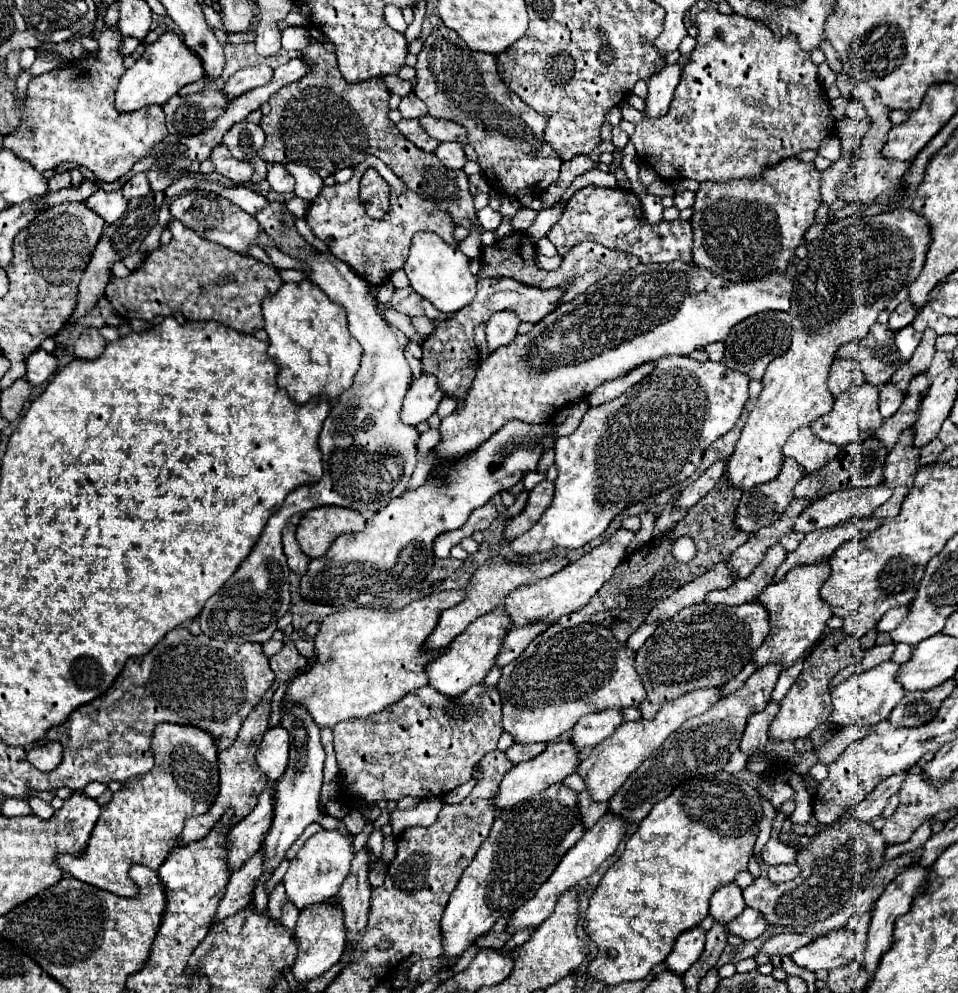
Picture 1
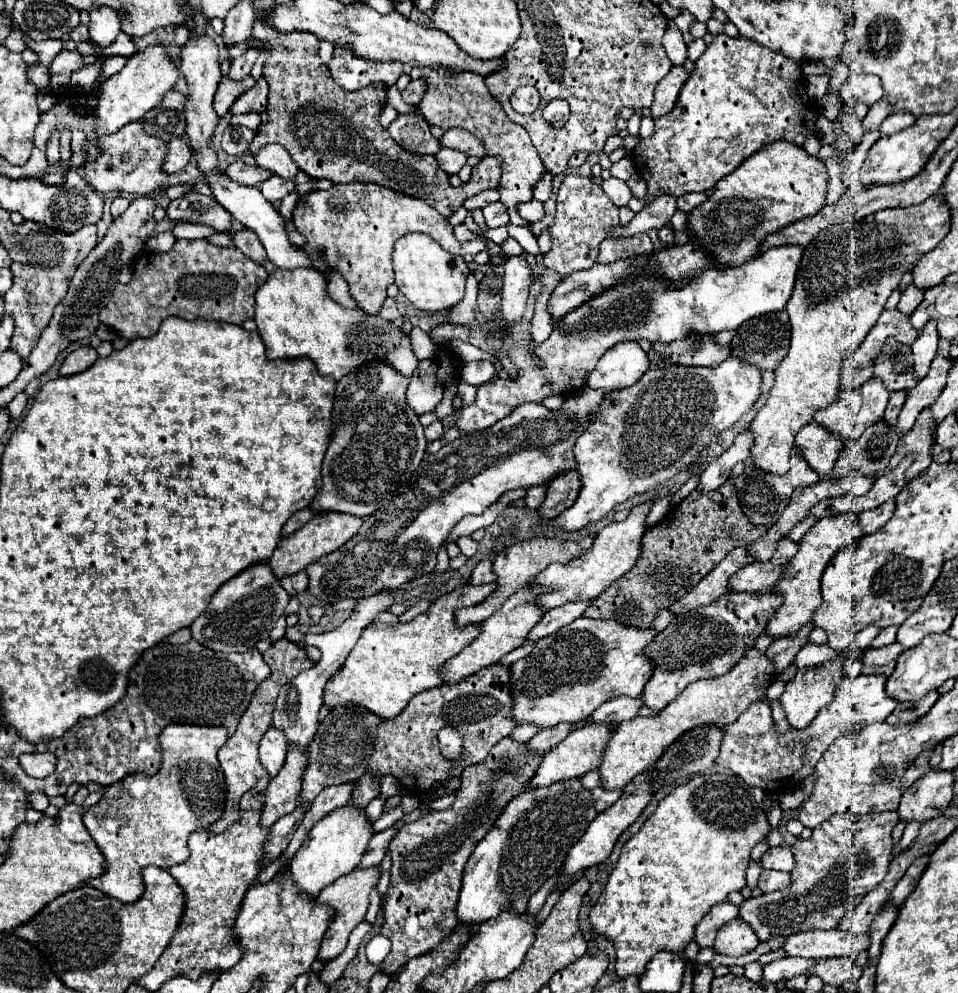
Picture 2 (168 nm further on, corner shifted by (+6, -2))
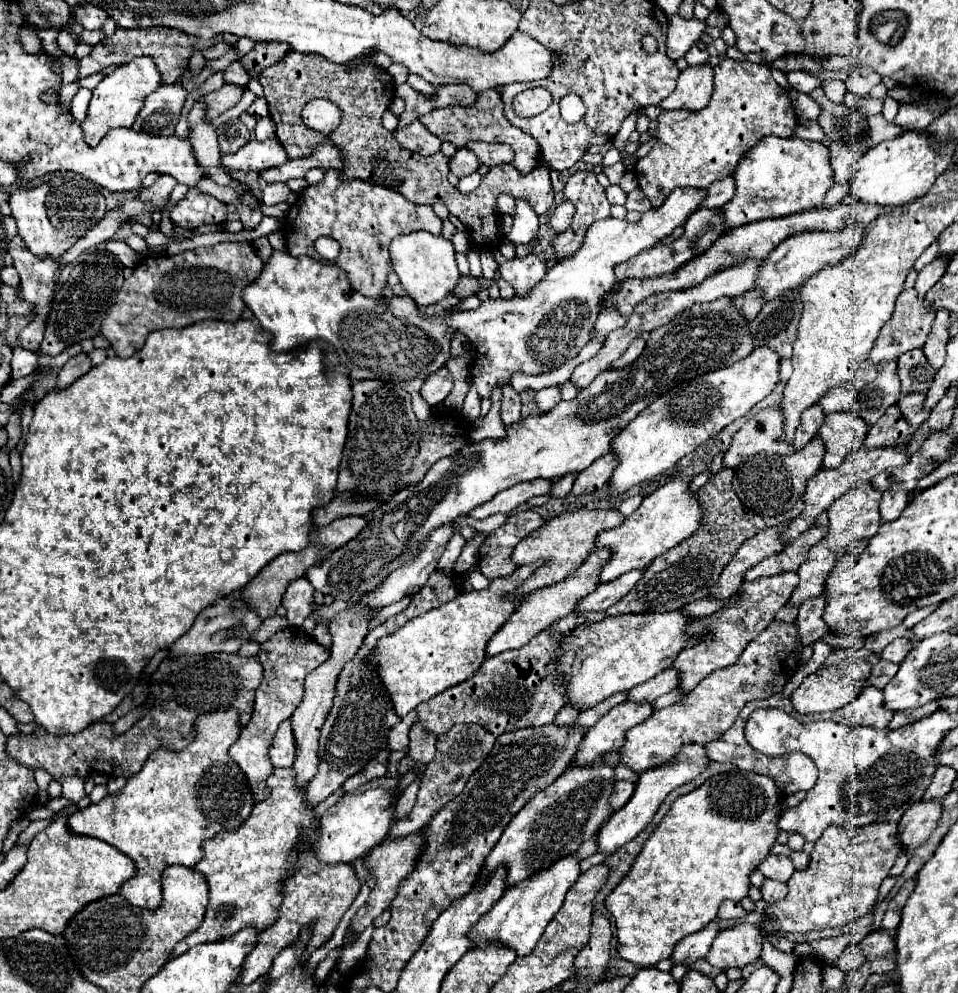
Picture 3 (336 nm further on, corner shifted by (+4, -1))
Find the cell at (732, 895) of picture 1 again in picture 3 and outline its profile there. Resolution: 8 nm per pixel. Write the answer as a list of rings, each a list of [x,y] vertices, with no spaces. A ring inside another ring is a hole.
[[[718,919],[708,923],[704,929],[700,929],[692,937],[684,937],[684,941],[680,941],[680,945],[676,945],[676,949],[672,953],[672,961],[682,963],[682,965],[692,965],[694,961],[704,959],[712,947],[716,933],[718,933]]]

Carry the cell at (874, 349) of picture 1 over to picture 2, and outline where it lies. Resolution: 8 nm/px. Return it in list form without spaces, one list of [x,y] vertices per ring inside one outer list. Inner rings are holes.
[[[900,344],[898,350],[884,346],[882,354],[874,362],[874,376],[880,378],[888,390],[912,390],[918,384],[914,378],[914,362],[910,346]]]

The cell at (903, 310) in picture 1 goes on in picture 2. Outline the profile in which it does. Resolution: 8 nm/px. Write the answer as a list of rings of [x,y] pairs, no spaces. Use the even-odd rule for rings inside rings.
[[[908,286],[904,292],[902,292],[902,298],[900,298],[900,302],[898,302],[898,308],[902,310],[902,312],[906,312],[906,314],[912,314],[916,308],[918,308],[918,304],[922,302],[922,298],[924,298],[924,290],[918,290],[918,286]]]

